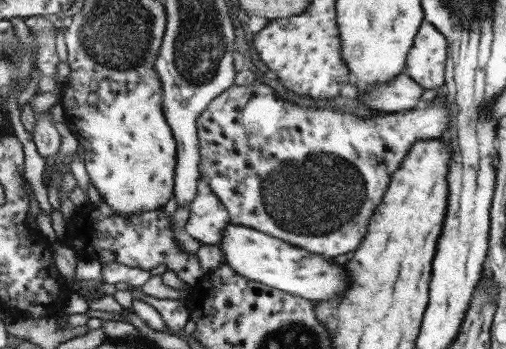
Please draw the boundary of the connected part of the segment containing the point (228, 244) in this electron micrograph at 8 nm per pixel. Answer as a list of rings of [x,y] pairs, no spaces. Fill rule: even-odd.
[[[228,222],[219,247],[223,252],[223,261],[231,267],[236,276],[272,286],[272,289],[284,290],[312,303],[329,300],[344,288],[349,288],[346,276],[348,272],[344,272],[342,266],[328,262],[329,258],[310,253],[299,246],[290,245],[278,237],[270,237],[248,226]]]

